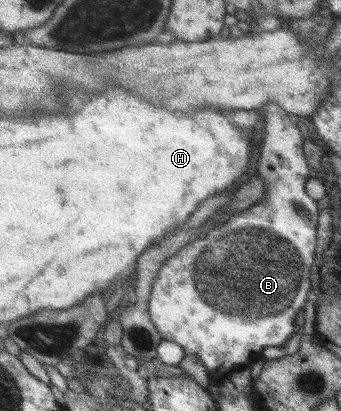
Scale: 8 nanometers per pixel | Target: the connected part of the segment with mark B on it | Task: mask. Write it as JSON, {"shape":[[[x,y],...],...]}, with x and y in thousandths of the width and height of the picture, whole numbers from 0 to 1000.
{"shape":[[[783,248],[768,255],[774,282],[762,294],[771,304],[771,343],[765,343],[765,372],[754,392],[754,426],[751,433],[774,440],[777,465],[768,470],[765,484],[751,489],[736,504],[704,511],[692,526],[666,535],[657,545],[642,547],[639,555],[613,562],[601,577],[572,582],[572,586],[537,599],[519,608],[513,620],[493,625],[484,640],[466,652],[460,674],[449,686],[437,723],[434,723],[434,759],[440,762],[443,781],[472,813],[478,830],[501,830],[531,839],[543,864],[572,864],[595,893],[607,898],[613,917],[630,925],[645,925],[666,917],[672,908],[695,900],[695,893],[730,891],[730,859],[748,869],[771,854],[771,844],[833,844],[842,825],[853,820],[853,810],[865,805],[865,762],[883,757],[883,747],[894,742],[900,713],[906,713],[906,655],[918,645],[918,620],[924,611],[924,577],[930,577],[930,528],[935,528],[935,509],[930,494],[894,470],[894,440],[906,436],[903,397],[894,397],[897,377],[889,377],[889,333],[877,324],[877,314],[853,299],[853,290],[836,280],[836,268],[806,248]]]}

